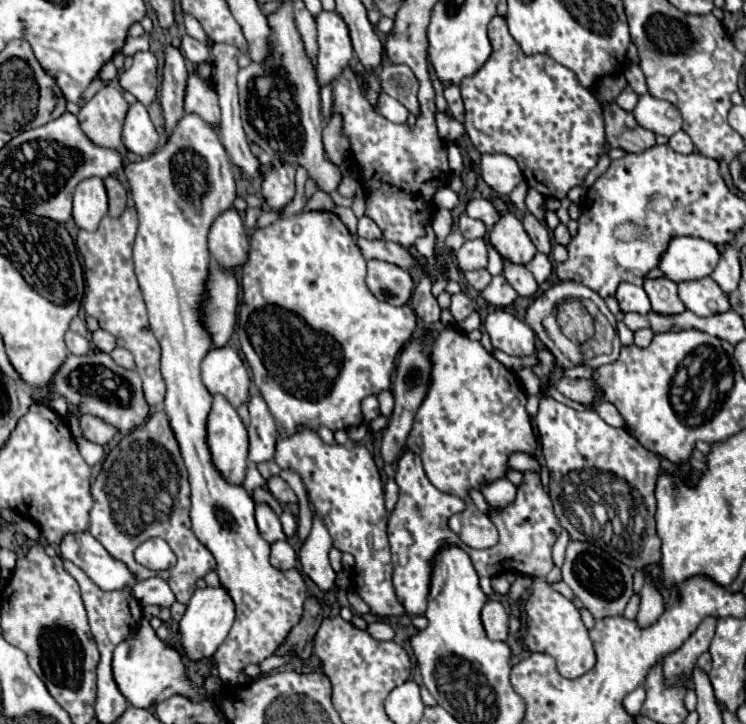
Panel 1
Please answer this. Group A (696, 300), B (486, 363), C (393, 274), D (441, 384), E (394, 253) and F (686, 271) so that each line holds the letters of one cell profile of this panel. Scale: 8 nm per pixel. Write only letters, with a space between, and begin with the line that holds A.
A
B D
C
E
F

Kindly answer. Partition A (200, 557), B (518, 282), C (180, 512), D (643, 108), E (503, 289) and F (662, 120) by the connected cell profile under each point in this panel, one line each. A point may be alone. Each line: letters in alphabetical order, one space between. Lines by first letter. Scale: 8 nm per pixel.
A C
B
D F
E

